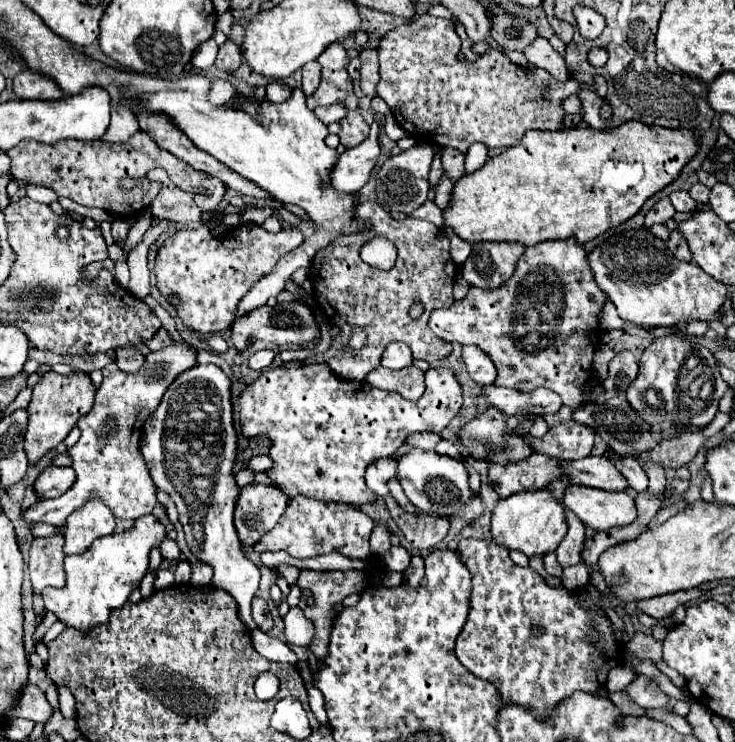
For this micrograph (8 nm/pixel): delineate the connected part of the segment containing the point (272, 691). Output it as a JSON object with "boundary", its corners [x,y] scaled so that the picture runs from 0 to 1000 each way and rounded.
{"boundary":[[[355,907],[346,925],[350,941],[356,945],[369,943],[380,931],[380,923],[380,915],[371,907]]]}

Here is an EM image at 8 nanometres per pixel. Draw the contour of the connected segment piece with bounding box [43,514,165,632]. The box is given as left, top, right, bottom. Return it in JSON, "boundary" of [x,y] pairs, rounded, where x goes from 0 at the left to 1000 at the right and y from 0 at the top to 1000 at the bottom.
{"boundary":[[[192,695],[178,714],[132,725],[113,747],[88,749],[88,790],[61,792],[59,811],[67,825],[78,830],[91,846],[107,852],[124,852],[127,846],[146,841],[154,822],[167,819],[176,801],[189,790],[203,765],[203,741],[224,725],[224,712],[211,695]]]}

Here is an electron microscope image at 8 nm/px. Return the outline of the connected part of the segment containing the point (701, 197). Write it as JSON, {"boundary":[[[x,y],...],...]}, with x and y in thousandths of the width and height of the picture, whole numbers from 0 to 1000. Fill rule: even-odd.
{"boundary":[[[948,245],[948,248],[943,248],[943,251],[940,251],[940,256],[937,256],[937,261],[943,264],[943,270],[948,270],[954,278],[959,278],[959,275],[962,275],[962,270],[965,270],[965,259],[967,259],[967,256],[965,256],[965,253],[959,253],[959,251],[956,251],[956,248],[951,248],[951,245]]]}

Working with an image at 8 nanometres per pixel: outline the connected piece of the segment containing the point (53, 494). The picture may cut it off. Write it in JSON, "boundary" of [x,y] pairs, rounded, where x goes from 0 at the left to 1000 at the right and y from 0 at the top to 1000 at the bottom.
{"boundary":[[[64,628],[48,647],[48,663],[61,671],[78,671],[99,655],[102,636],[94,628]]]}

